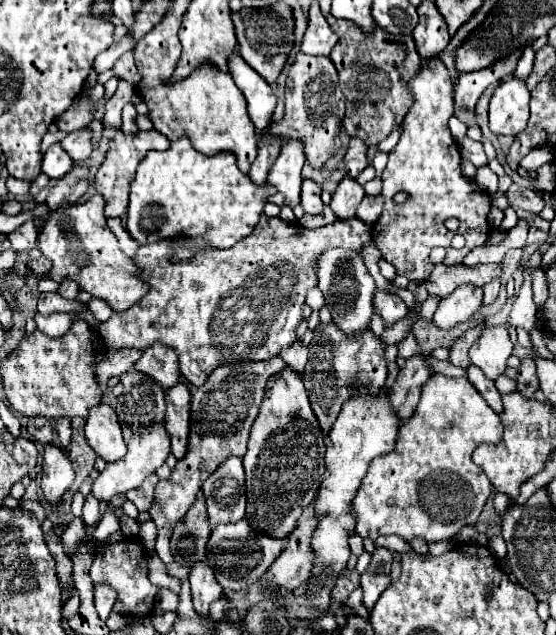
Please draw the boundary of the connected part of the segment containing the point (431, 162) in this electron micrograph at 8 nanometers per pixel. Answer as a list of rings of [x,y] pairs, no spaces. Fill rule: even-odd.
[[[423,61],[423,69],[417,77],[413,77],[413,81],[409,81],[409,89],[415,101],[405,115],[403,135],[397,147],[389,153],[389,163],[381,175],[385,207],[373,223],[373,241],[383,259],[389,261],[399,275],[405,275],[409,281],[423,283],[433,271],[433,263],[429,259],[433,247],[447,249],[443,265],[459,265],[473,247],[487,243],[491,231],[491,197],[487,191],[481,191],[475,181],[461,175],[459,145],[447,127],[447,121],[453,115],[453,83],[443,61]],[[399,191],[409,195],[403,205],[395,205],[391,201],[391,197]],[[449,217],[459,219],[461,225],[457,233],[467,241],[459,251],[449,247],[455,235],[445,227]]]

